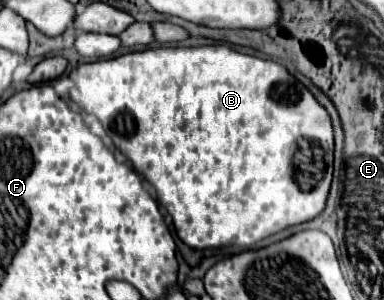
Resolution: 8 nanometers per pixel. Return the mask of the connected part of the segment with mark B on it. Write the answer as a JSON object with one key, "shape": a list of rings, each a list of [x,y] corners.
{"shape":[[[227,45],[161,47],[161,49],[147,49],[141,53],[127,53],[127,55],[115,57],[115,59],[107,59],[107,61],[85,63],[85,65],[77,67],[75,71],[71,71],[69,77],[71,77],[71,81],[75,81],[75,87],[71,89],[71,99],[83,111],[95,115],[101,121],[101,125],[105,127],[113,145],[117,145],[121,149],[121,153],[133,163],[135,171],[145,175],[145,179],[149,179],[149,183],[157,189],[159,201],[173,217],[175,231],[185,245],[189,245],[193,249],[209,249],[209,247],[225,247],[225,245],[239,245],[239,247],[251,249],[255,243],[259,243],[287,227],[307,223],[325,211],[329,191],[301,191],[293,179],[291,161],[293,161],[299,137],[311,137],[311,139],[319,139],[321,143],[335,145],[331,117],[325,111],[325,107],[315,99],[315,95],[301,81],[297,81],[281,63],[271,61],[271,59],[243,55],[243,53],[229,49]]]}

